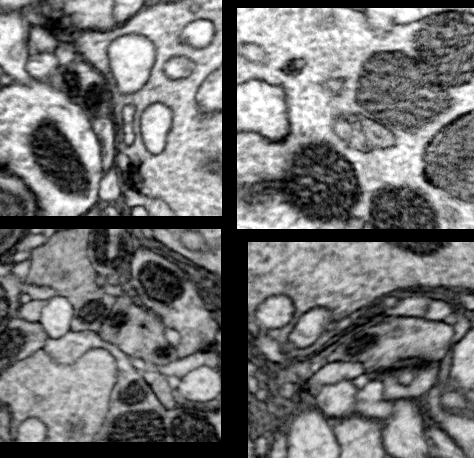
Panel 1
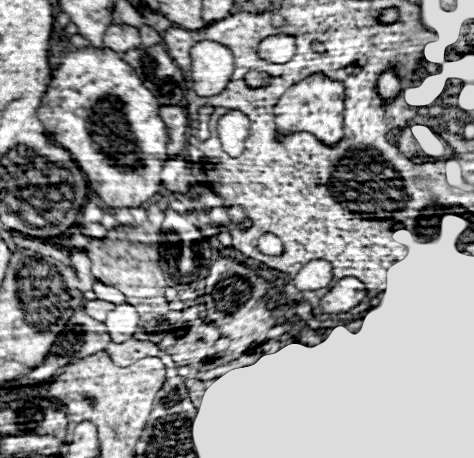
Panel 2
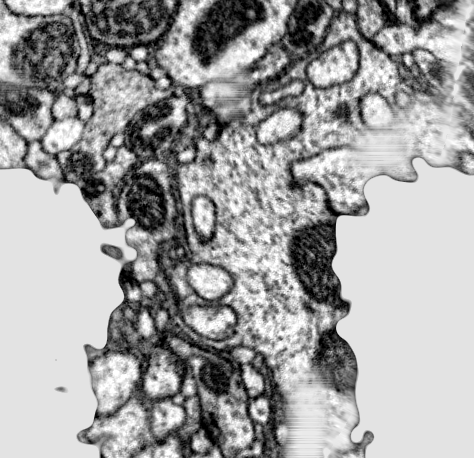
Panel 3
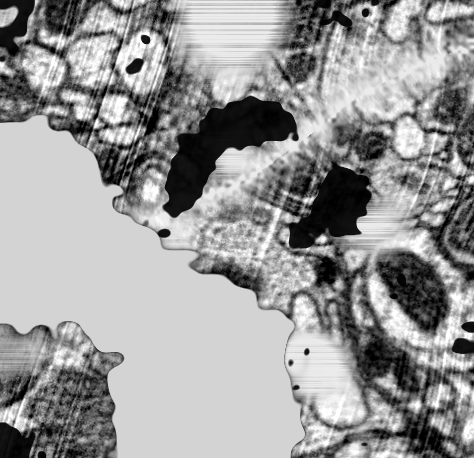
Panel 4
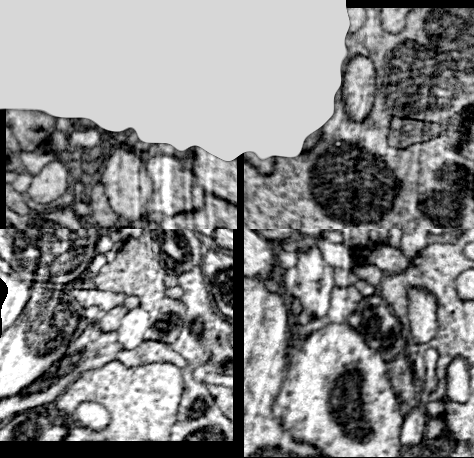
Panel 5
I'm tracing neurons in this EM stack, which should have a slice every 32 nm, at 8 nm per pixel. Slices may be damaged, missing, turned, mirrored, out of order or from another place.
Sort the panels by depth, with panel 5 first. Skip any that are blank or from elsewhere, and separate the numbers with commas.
5, 3, 2, 1, 4

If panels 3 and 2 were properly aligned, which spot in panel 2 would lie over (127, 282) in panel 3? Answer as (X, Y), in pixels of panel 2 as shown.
(258, 348)

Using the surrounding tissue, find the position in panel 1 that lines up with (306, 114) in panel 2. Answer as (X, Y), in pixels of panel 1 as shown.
(246, 116)

